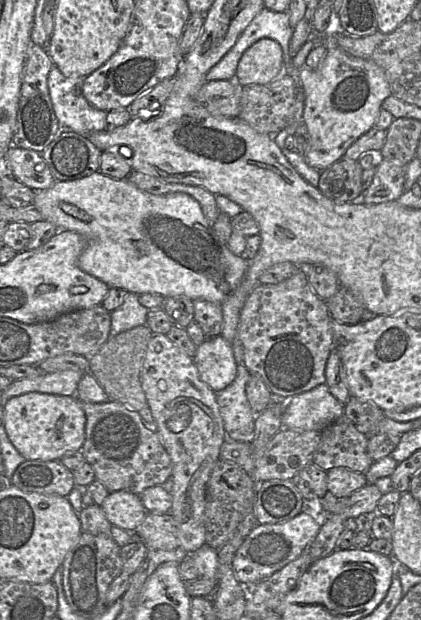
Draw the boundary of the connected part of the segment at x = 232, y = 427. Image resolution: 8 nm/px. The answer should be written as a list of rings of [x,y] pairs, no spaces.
[[[241,363],[237,367],[234,381],[216,393],[216,400],[222,417],[226,436],[238,442],[250,442],[254,438],[256,416],[246,396],[246,385],[251,373]]]

